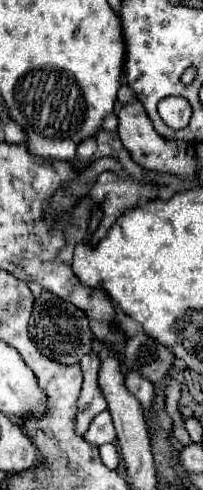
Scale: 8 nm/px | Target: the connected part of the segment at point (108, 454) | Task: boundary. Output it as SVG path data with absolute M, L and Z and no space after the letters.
M102 445L102 447L99 448L102 463L104 463L106 467L110 467L110 469L118 469L118 465L120 465L120 455L118 455L116 447L114 447L114 445Z

